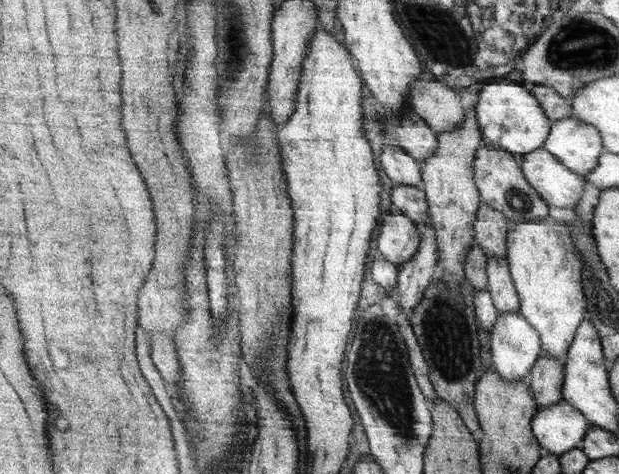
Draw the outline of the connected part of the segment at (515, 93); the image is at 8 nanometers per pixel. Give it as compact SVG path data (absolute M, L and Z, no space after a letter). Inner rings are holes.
M510 81L484 83L474 107L484 144L517 154L532 153L545 147L554 121L546 116L540 101L523 85Z

